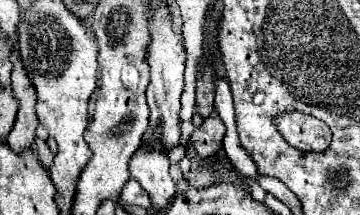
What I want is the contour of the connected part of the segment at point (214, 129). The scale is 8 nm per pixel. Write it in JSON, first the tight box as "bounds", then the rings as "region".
{"bounds":[191,112,225,160],"region":[[[213,112],[209,118],[203,120],[201,128],[197,128],[191,134],[191,144],[197,152],[197,156],[207,160],[207,158],[213,158],[221,150],[223,136],[225,136],[225,124],[217,116],[217,112]]]}

